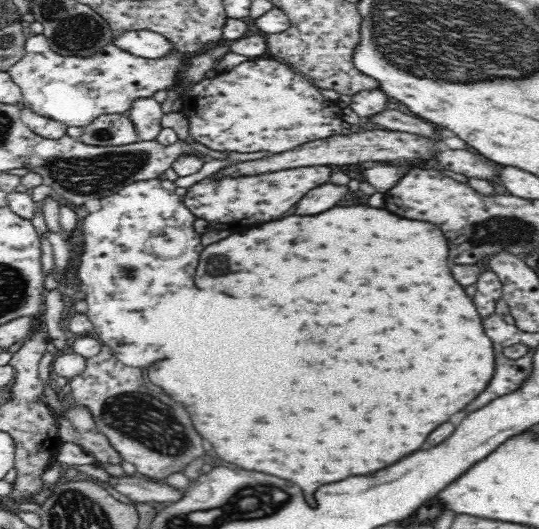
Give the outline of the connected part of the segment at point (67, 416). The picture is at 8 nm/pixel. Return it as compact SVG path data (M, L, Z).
M82 406L69 409L63 416L57 417L59 436L64 442L79 445L97 462L121 464L122 456L112 447L101 432L98 432L91 411Z

